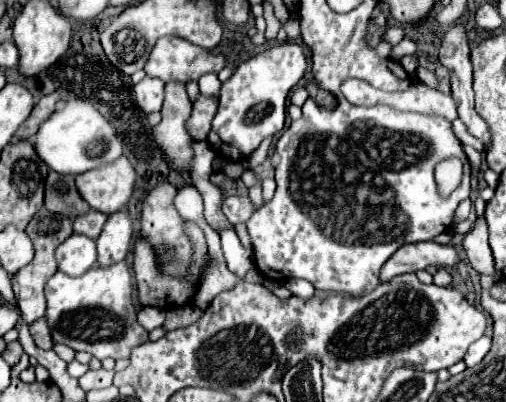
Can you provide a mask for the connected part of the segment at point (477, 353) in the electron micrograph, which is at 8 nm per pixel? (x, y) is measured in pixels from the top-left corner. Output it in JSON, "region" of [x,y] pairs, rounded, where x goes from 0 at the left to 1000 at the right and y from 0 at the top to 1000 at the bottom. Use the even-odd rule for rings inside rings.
{"region":[[[964,836],[945,841],[945,846],[925,866],[925,876],[921,876],[921,886],[917,886],[921,910],[941,910],[941,905],[964,881],[964,871],[968,871],[968,841],[964,841]]]}

